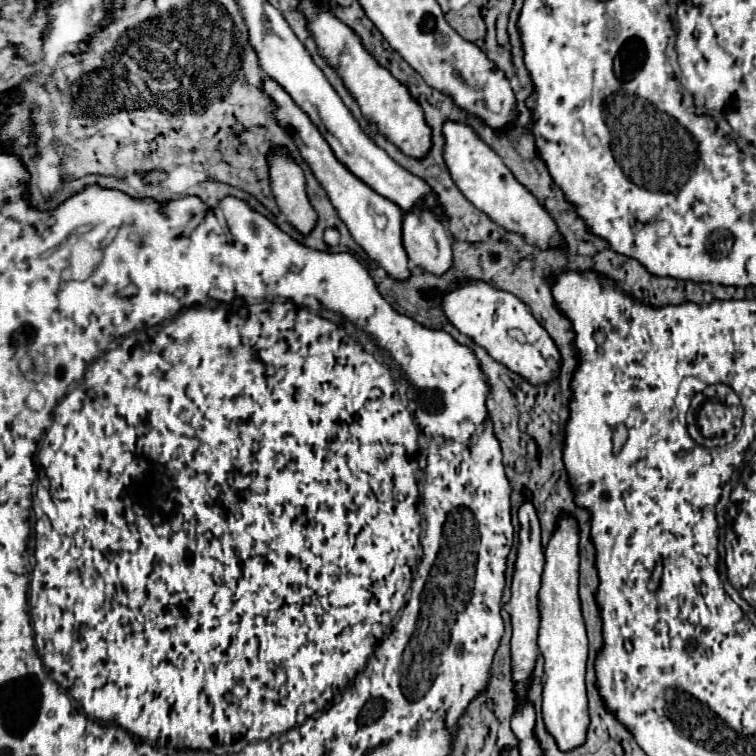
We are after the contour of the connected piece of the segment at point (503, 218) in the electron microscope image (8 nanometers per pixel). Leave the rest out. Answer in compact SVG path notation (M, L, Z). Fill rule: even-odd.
M445 120L443 140L445 140L443 160L451 174L451 180L475 208L485 212L493 222L497 222L505 230L521 234L529 244L535 244L539 248L565 246L547 210L539 206L535 196L515 180L515 176L503 164L503 160L479 138L479 134L469 124Z

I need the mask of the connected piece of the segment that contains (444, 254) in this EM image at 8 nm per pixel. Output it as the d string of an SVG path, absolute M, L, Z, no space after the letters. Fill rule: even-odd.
M423 202L403 214L403 248L413 264L433 274L443 274L453 262L451 234Z

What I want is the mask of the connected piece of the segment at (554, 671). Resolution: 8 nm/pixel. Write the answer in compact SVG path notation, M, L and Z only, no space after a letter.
M561 518L557 528L557 536L549 540L549 548L545 548L545 570L543 570L543 586L539 592L541 602L541 628L539 628L539 652L545 658L545 684L543 684L543 722L547 732L557 740L561 750L575 748L585 742L585 730L589 726L587 714L587 694L585 694L585 662L587 662L587 634L581 618L579 594L577 594L577 568L579 568L579 536L577 528L573 528L573 518Z

